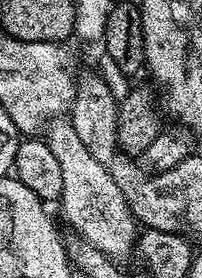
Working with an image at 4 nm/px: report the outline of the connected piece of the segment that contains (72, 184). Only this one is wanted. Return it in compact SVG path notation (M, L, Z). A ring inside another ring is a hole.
M67 118L53 119L48 124L46 142L62 172L62 197L58 207L64 210L64 219L72 226L69 228L113 261L121 261L128 254L131 256L136 245L138 224L122 189L118 189L106 168L87 152L86 145L82 145L78 133L74 133L74 125Z

